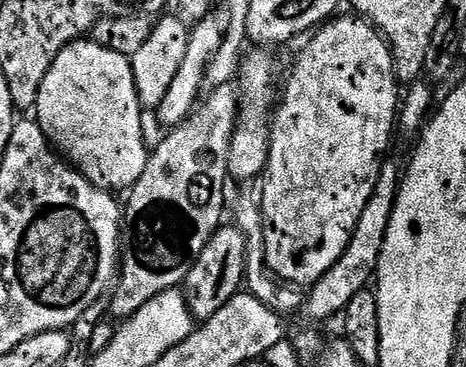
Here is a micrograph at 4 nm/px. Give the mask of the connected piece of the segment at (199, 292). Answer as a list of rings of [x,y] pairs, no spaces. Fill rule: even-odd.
[[[221,226],[210,238],[210,242],[206,242],[198,262],[194,262],[190,274],[182,285],[188,309],[192,311],[197,321],[203,322],[214,318],[214,314],[218,314],[218,310],[222,310],[222,306],[226,306],[226,302],[230,302],[230,298],[234,298],[236,293],[241,291],[246,280],[244,267],[247,257],[244,236],[235,226],[229,226],[229,228]]]

